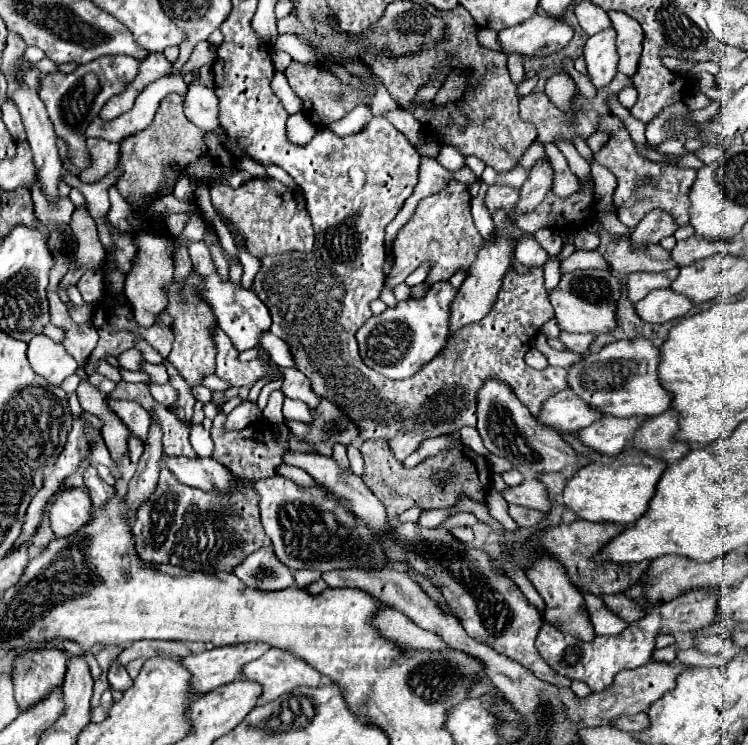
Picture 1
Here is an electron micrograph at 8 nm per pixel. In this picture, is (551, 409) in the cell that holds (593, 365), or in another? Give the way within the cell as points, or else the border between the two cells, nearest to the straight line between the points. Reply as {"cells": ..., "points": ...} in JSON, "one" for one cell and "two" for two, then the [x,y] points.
{"cells":"two","points":[[569,387],[576,396],[579,396],[586,404],[597,408],[603,415]]}

